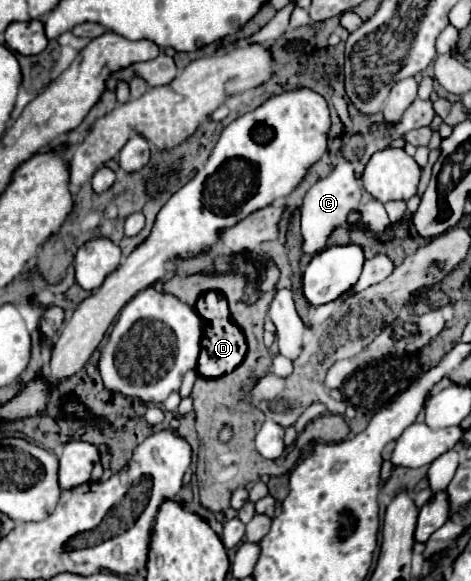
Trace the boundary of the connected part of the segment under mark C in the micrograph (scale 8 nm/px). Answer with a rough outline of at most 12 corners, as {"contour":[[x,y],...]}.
{"contour":[[350,162],[318,180],[302,202],[302,254],[328,248],[360,212]]}

